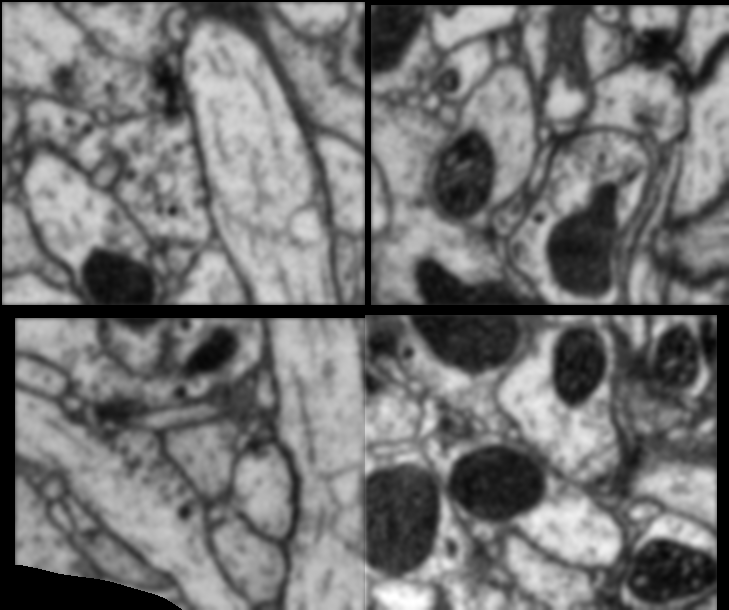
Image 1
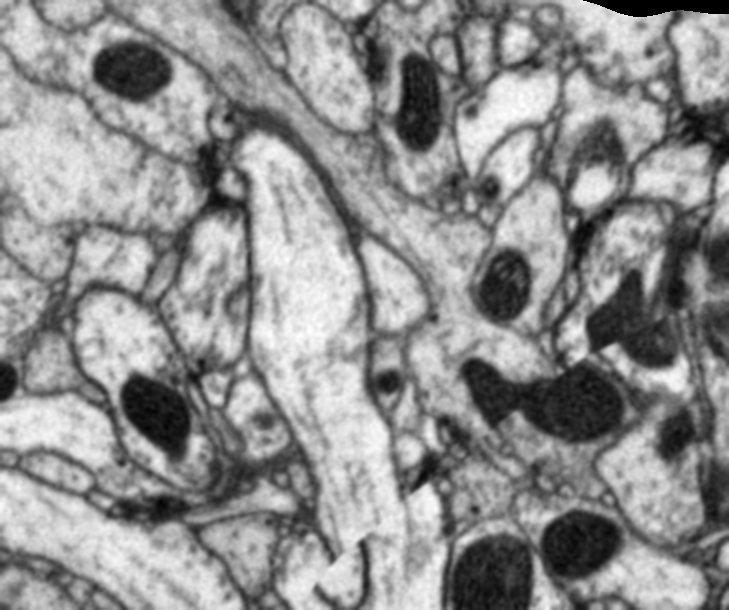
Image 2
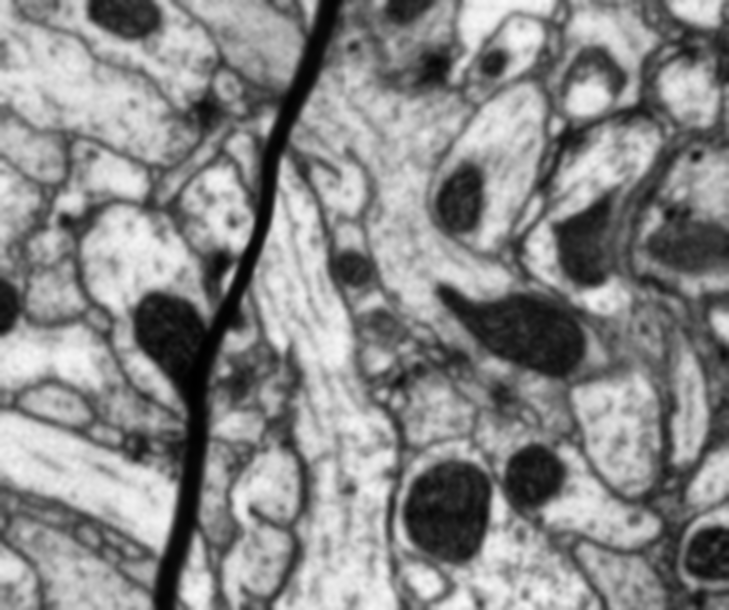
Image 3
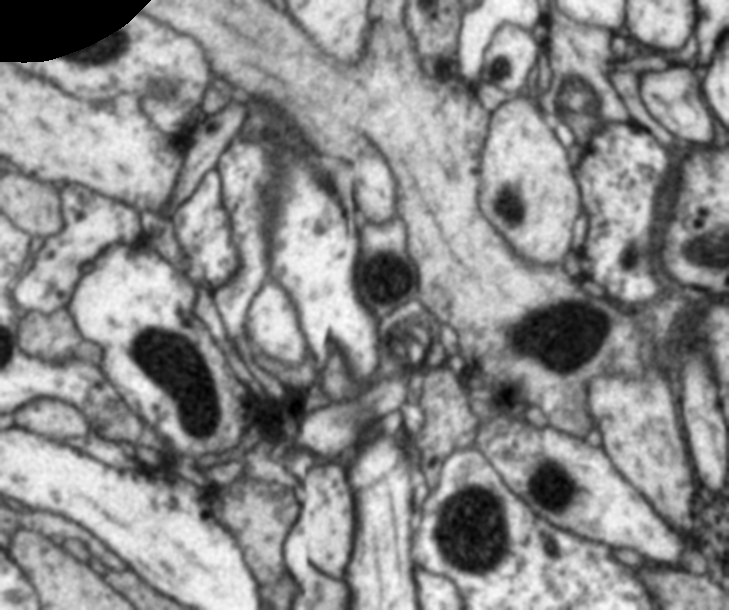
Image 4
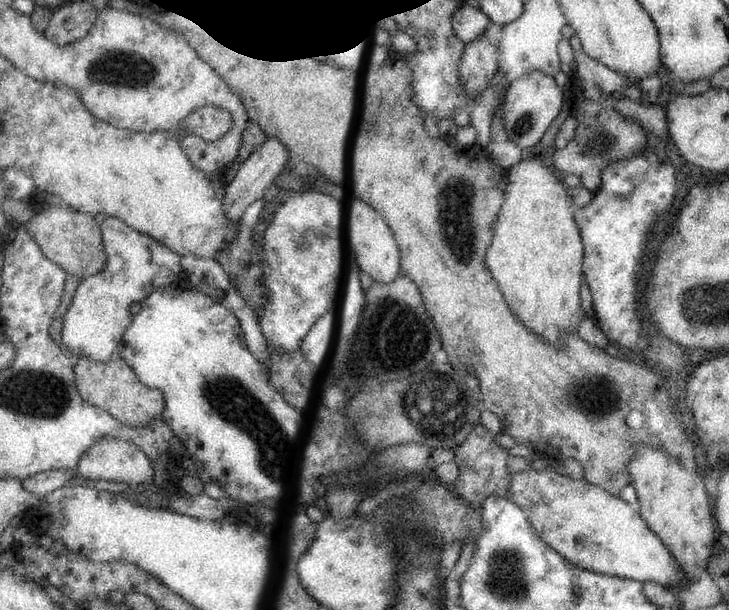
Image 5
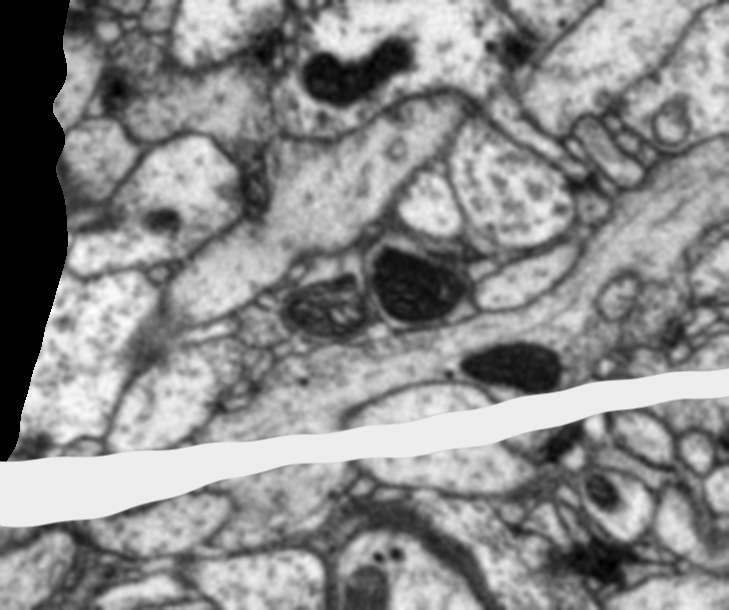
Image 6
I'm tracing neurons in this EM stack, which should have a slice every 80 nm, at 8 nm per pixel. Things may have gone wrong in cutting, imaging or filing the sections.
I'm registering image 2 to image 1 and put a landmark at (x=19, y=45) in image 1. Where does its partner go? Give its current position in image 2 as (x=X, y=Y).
(x=67, y=167)

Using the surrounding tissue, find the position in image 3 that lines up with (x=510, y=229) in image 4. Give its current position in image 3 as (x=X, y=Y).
(x=456, y=231)

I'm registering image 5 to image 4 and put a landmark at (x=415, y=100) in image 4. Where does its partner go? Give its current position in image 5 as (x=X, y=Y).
(x=418, y=173)

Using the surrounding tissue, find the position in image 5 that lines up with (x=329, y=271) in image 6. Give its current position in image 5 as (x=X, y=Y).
(x=396, y=421)

